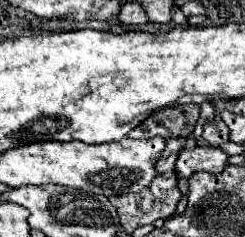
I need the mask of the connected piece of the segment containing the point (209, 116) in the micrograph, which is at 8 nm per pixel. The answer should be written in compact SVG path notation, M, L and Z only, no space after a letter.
M206 101L200 105L200 119L197 121L193 134L200 146L208 146L209 144L203 140L203 126L215 117L216 111L211 105L211 102Z

